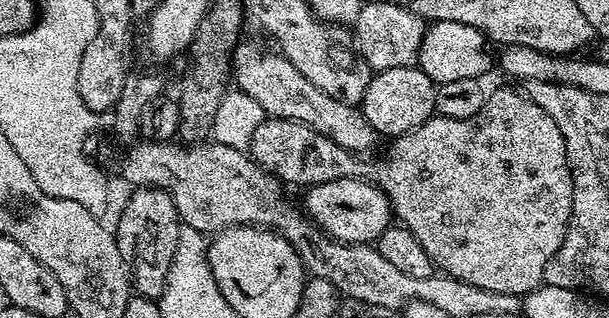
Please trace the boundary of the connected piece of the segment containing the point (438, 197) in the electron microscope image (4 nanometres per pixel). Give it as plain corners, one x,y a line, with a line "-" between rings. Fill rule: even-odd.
520,88
497,89
494,93
492,90
486,96
483,107
479,107
479,111
475,111
475,115
471,115
471,119
447,119
440,115
434,115
419,127
415,127
415,131
407,131
401,137
392,138
388,145
389,157
381,157
378,161
365,161
369,159
362,159
358,154
339,147
339,143
327,139
327,135
319,135
319,131
315,131
303,123
291,119
265,117
255,128
255,135
251,139
248,152
253,160
264,167
268,173
274,173
274,175
281,178
282,182
288,183
290,186
293,184
308,187
334,181
335,179
343,179
344,177
360,177
372,181
389,196
389,207
392,216
405,228
409,229
411,235
415,235
415,239
419,239
419,243
423,243
423,249
427,251
427,255
433,260
434,266
442,274
459,279
463,283
471,283
475,287
483,287
492,293
506,293
516,297
526,295
532,292
533,289
542,286
547,267
552,265
553,257
559,251
559,247
569,230
569,220
573,214
573,180
571,179
563,135
559,131
555,119
551,119
551,115
547,115
547,111
543,111
543,107
539,107
539,103
535,103
530,97
526,97

